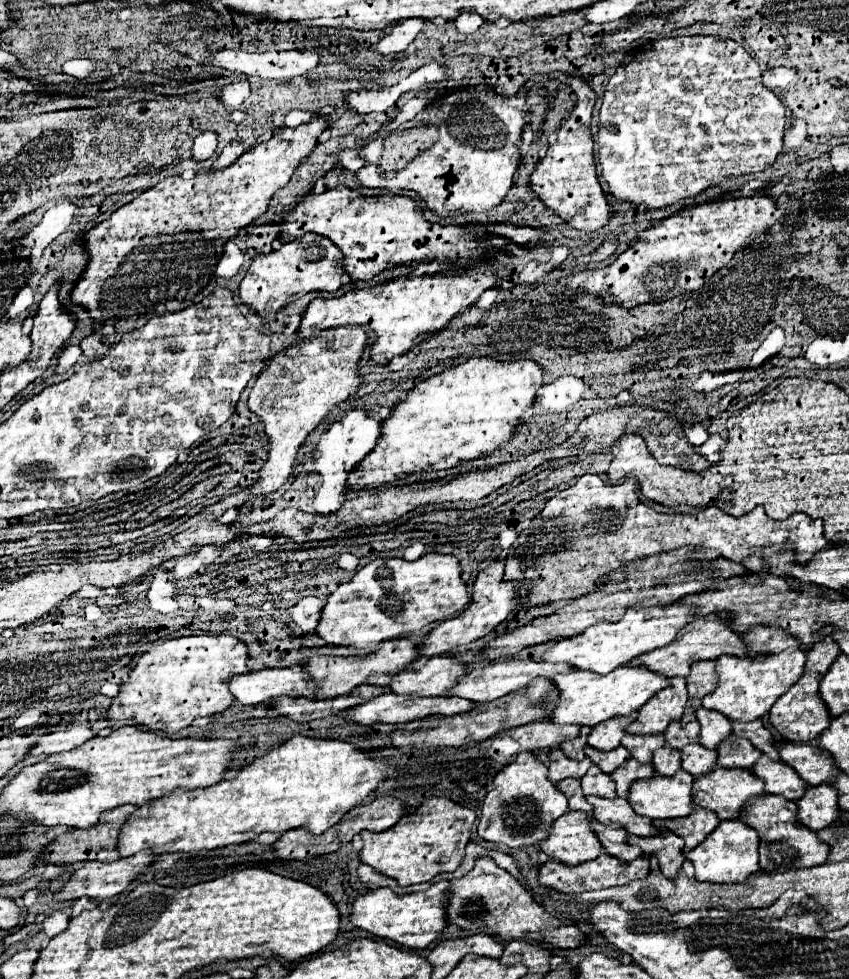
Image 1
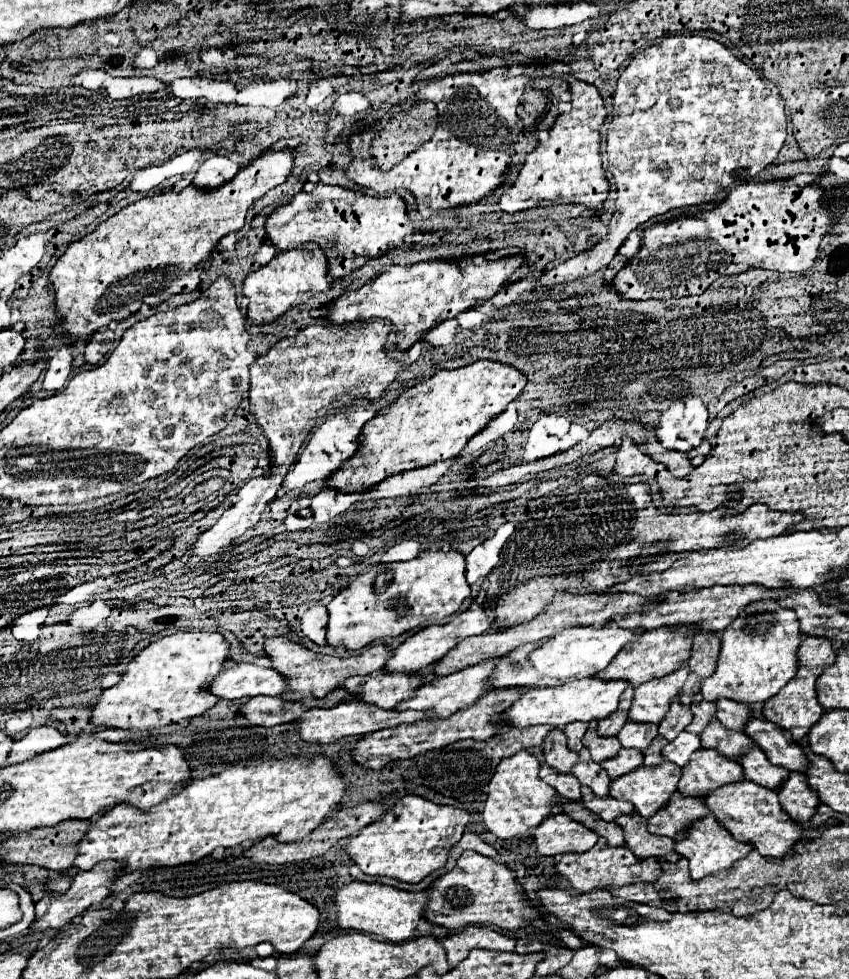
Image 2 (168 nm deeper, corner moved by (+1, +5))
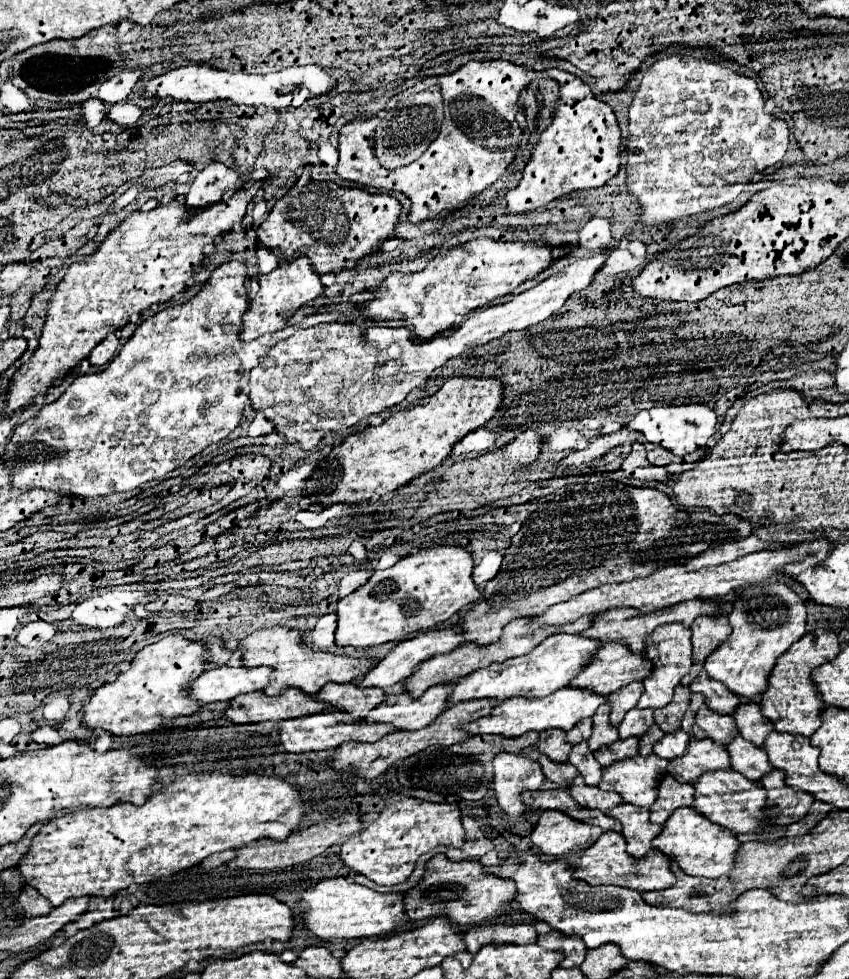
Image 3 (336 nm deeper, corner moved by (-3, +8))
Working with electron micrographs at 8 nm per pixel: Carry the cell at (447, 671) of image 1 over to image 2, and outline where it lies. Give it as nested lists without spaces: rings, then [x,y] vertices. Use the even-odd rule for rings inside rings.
[[[376,671],[366,677],[350,677],[342,687],[366,703],[382,709],[394,709],[398,703],[412,699],[420,685],[422,677],[418,673]]]

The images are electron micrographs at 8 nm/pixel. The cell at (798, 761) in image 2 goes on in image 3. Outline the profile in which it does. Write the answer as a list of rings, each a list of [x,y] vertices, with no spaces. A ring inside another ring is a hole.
[[[754,702],[738,704],[732,712],[732,718],[736,720],[736,728],[742,738],[746,738],[758,748],[764,746],[764,738],[774,730],[770,720],[766,720],[766,716],[760,712],[760,706]]]

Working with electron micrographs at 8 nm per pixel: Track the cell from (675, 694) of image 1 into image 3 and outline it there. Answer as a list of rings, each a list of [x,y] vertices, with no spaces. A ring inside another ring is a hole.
[[[672,622],[672,624],[664,624],[660,628],[656,628],[652,632],[652,636],[648,636],[646,640],[646,648],[642,652],[642,656],[646,656],[646,660],[652,662],[652,672],[650,676],[644,680],[644,694],[638,700],[638,708],[662,708],[672,700],[674,688],[680,684],[682,676],[690,672],[692,666],[692,644],[690,644],[690,628],[686,628],[680,622]]]

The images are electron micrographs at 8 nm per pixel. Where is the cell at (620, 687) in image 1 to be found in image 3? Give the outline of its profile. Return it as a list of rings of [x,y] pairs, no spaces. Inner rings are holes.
[[[566,686],[566,688],[560,688],[558,692],[552,692],[550,696],[542,698],[542,700],[530,700],[530,698],[522,698],[522,696],[504,700],[498,706],[494,706],[488,716],[466,724],[464,730],[470,736],[498,734],[498,736],[504,736],[504,738],[518,738],[518,736],[522,736],[530,730],[534,730],[534,732],[542,732],[542,730],[550,730],[550,728],[570,730],[582,718],[590,718],[602,702],[606,702],[606,696],[598,696],[594,692],[586,692],[586,690]]]

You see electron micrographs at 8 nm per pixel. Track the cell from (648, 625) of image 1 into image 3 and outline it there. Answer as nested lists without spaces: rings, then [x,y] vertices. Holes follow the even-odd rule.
[[[554,634],[540,642],[534,650],[528,654],[510,658],[500,664],[490,664],[486,668],[480,668],[478,672],[472,672],[470,676],[460,678],[454,684],[452,694],[448,696],[450,704],[464,702],[464,700],[476,700],[476,698],[490,698],[490,700],[506,700],[514,696],[526,696],[526,698],[544,698],[564,686],[568,686],[570,678],[580,672],[580,668],[590,660],[590,656],[600,648],[598,640],[590,640],[584,636],[572,636],[572,634]]]

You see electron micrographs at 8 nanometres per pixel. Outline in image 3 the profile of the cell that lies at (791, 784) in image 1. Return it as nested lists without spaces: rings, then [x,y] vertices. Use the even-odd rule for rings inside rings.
[[[736,734],[732,738],[732,742],[726,744],[726,750],[730,752],[730,766],[732,766],[732,770],[740,772],[748,780],[758,780],[766,772],[772,770],[766,752],[756,748],[748,740],[744,740],[740,734]]]

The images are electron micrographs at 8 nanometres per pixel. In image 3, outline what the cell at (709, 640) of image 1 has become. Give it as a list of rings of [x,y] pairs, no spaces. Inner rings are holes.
[[[602,644],[598,652],[590,658],[590,662],[570,680],[570,688],[582,688],[590,690],[600,696],[608,696],[616,692],[622,686],[628,686],[630,682],[642,682],[646,676],[650,676],[652,664],[644,660],[640,654],[632,654],[624,644]]]

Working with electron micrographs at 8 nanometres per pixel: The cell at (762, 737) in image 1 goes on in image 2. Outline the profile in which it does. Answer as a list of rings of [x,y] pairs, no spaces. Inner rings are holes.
[[[720,699],[716,705],[718,705],[716,719],[720,723],[724,723],[726,727],[734,729],[734,731],[744,731],[746,723],[752,719],[752,713],[750,713],[748,705],[744,705],[744,703],[734,703],[730,699]]]

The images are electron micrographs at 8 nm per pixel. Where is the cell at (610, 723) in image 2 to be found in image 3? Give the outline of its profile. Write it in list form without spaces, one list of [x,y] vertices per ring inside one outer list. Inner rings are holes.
[[[632,682],[632,684],[628,684],[628,686],[616,690],[616,692],[612,692],[608,696],[608,702],[612,704],[610,722],[614,726],[618,726],[624,720],[626,712],[636,706],[636,702],[638,702],[638,698],[640,698],[642,692],[644,692],[644,684],[642,682]]]

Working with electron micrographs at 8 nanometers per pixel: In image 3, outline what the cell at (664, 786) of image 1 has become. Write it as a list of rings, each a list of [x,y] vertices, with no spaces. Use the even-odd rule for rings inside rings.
[[[654,754],[646,758],[634,756],[618,760],[604,768],[598,786],[618,792],[628,804],[650,808],[658,794],[658,782],[666,774],[666,766],[668,760],[658,758]]]

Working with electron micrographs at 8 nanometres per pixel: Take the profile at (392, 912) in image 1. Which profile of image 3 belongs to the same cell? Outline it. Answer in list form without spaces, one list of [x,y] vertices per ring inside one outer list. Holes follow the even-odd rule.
[[[346,878],[320,880],[300,894],[304,926],[320,940],[352,940],[382,936],[398,926],[404,918],[402,894],[380,894]]]

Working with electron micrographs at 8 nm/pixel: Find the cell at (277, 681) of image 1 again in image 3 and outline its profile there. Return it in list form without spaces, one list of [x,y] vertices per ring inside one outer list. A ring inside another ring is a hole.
[[[218,666],[206,670],[190,682],[190,698],[198,704],[210,704],[216,700],[232,700],[238,694],[264,690],[274,670],[270,668],[230,668]]]

